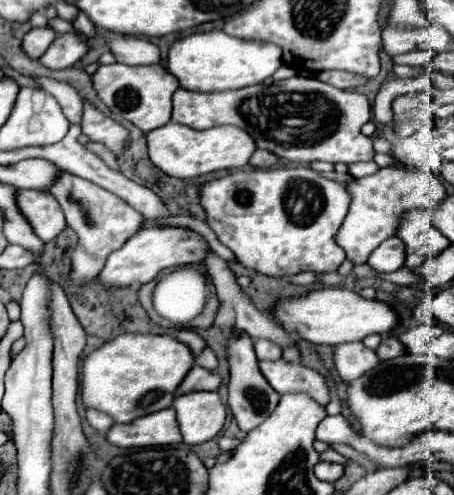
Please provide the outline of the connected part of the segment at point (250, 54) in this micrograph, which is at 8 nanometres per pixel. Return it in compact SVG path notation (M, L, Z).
M223 30L183 36L171 44L167 54L167 70L179 80L181 88L193 92L221 92L261 84L265 78L273 76L281 64L279 46L259 40L241 40Z

